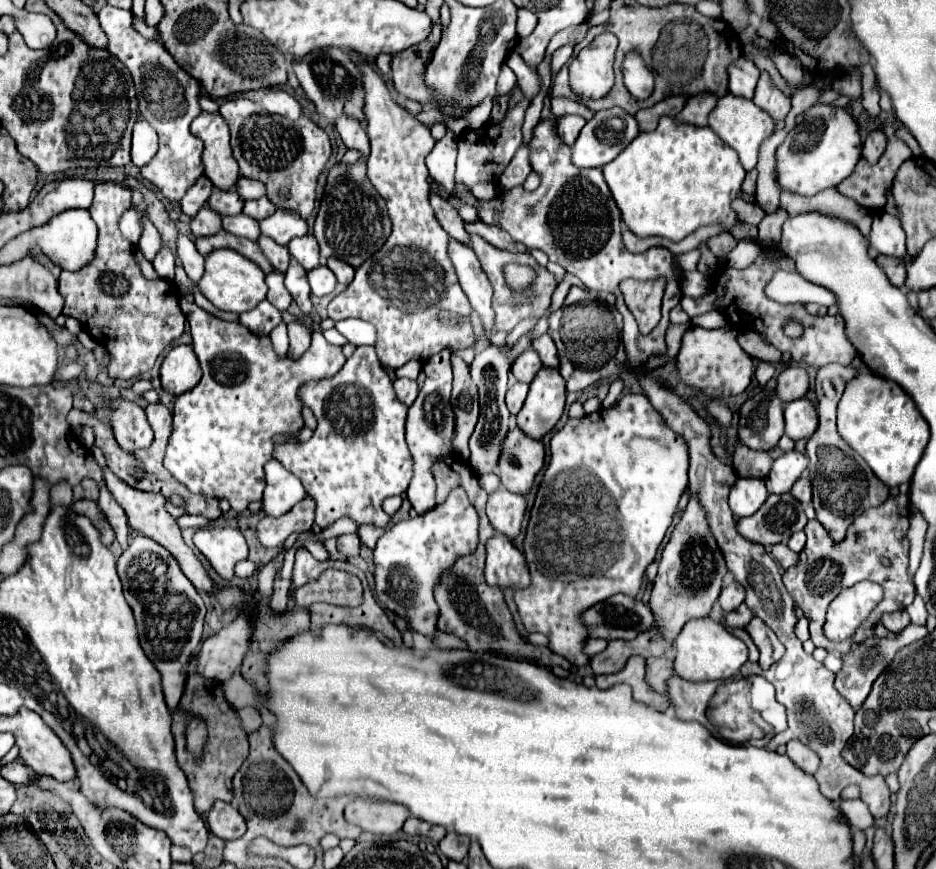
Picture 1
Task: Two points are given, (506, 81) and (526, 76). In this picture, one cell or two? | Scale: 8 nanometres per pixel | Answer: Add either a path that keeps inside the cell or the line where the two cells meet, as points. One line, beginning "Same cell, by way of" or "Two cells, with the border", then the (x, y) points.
Two cells, with the border (506, 63), (507, 66), (510, 66), (513, 69), (513, 72), (515, 73), (516, 84)

